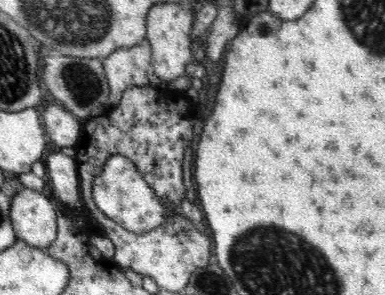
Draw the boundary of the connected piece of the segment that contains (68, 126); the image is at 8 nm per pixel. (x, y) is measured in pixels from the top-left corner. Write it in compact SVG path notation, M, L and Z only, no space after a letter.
M55 103L43 106L42 115L48 140L60 148L75 148L80 142L82 128L78 118Z

